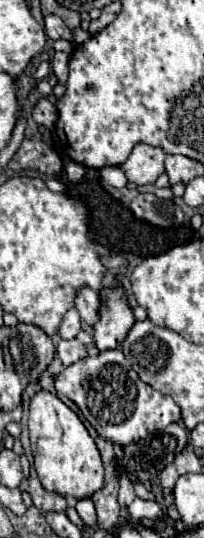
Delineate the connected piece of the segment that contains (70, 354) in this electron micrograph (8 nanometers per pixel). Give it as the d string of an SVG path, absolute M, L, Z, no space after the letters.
M61 339L59 345L57 345L57 357L59 357L61 363L67 367L67 365L71 365L71 363L87 357L87 349L85 349L83 343L77 341L77 339L71 339L71 341Z

